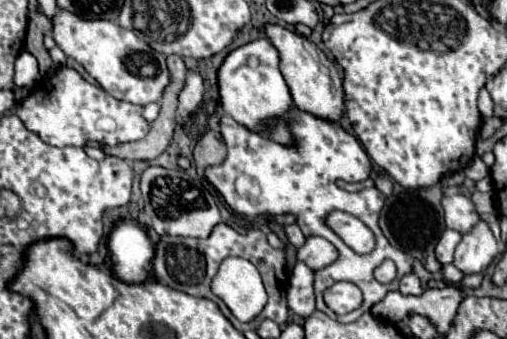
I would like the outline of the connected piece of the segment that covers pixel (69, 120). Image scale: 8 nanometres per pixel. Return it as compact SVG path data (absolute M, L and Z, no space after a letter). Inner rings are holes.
M61 67L53 77L41 81L33 93L17 105L17 117L35 131L45 143L55 147L77 145L83 147L87 141L103 145L119 145L127 141L143 139L149 131L149 123L141 115L143 107L117 101L103 89L87 83L75 69Z

